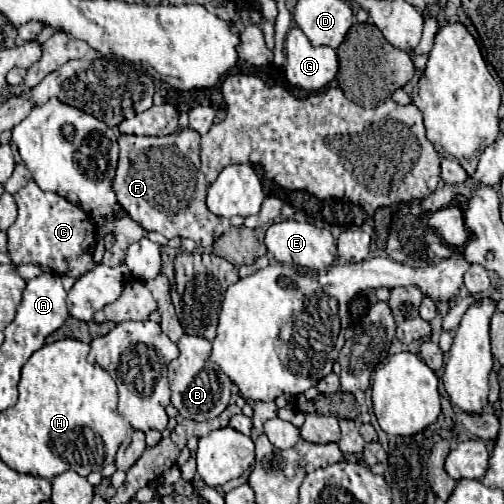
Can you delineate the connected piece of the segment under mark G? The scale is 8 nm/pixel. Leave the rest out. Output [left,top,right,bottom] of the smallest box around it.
[285,26,339,92]

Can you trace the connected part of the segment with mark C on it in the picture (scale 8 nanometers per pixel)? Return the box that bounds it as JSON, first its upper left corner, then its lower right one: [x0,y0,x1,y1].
[7,180,95,278]

